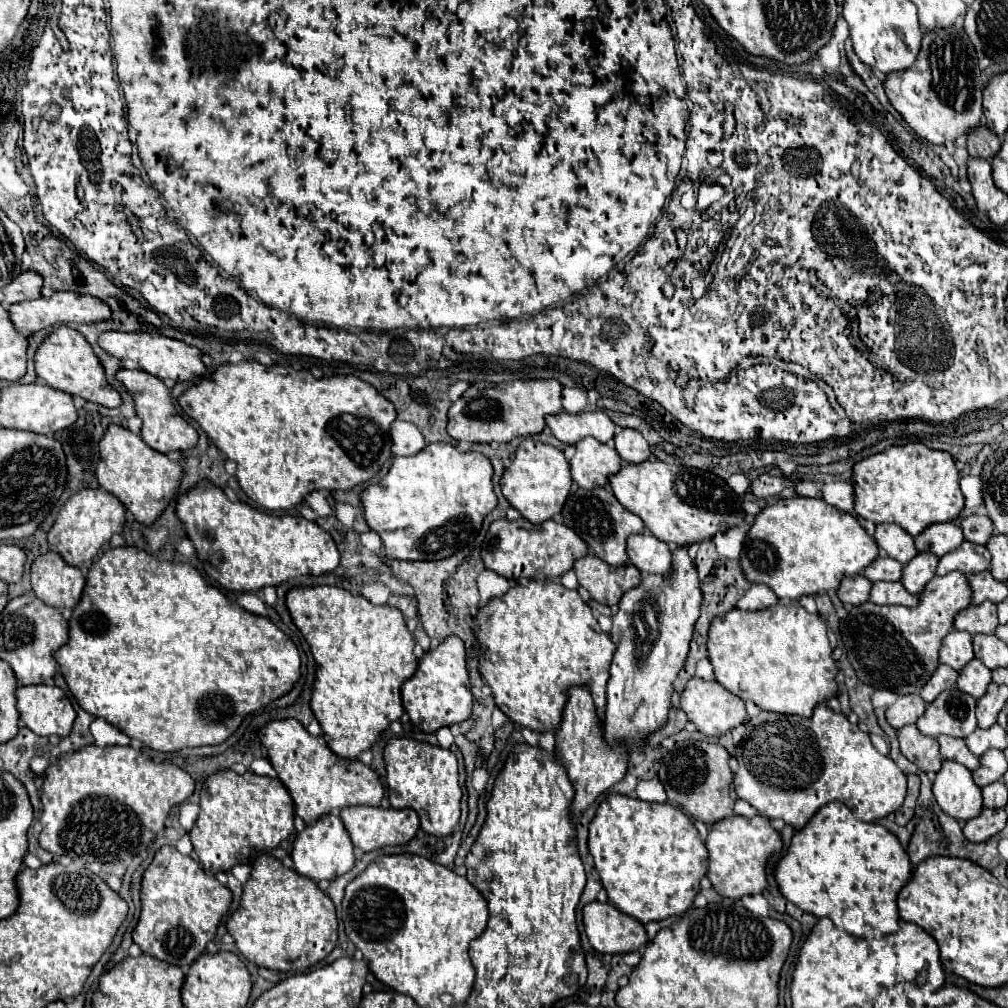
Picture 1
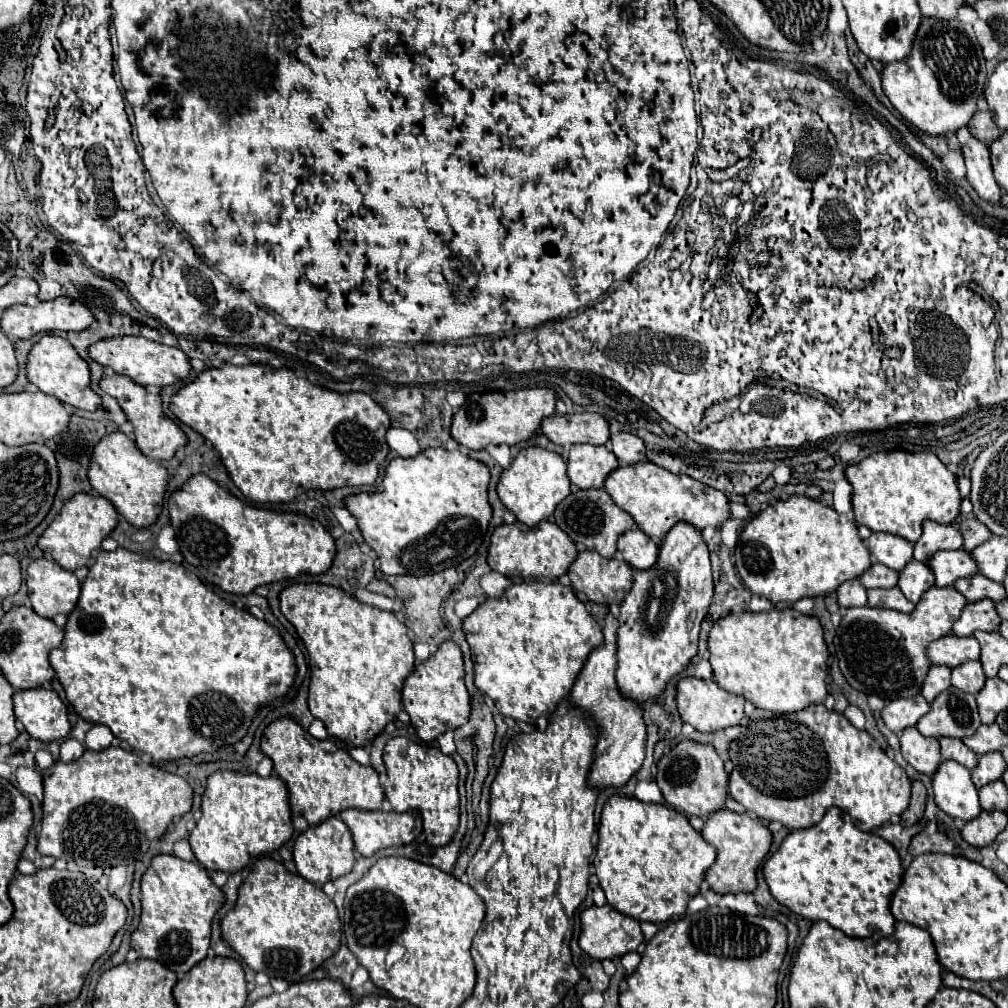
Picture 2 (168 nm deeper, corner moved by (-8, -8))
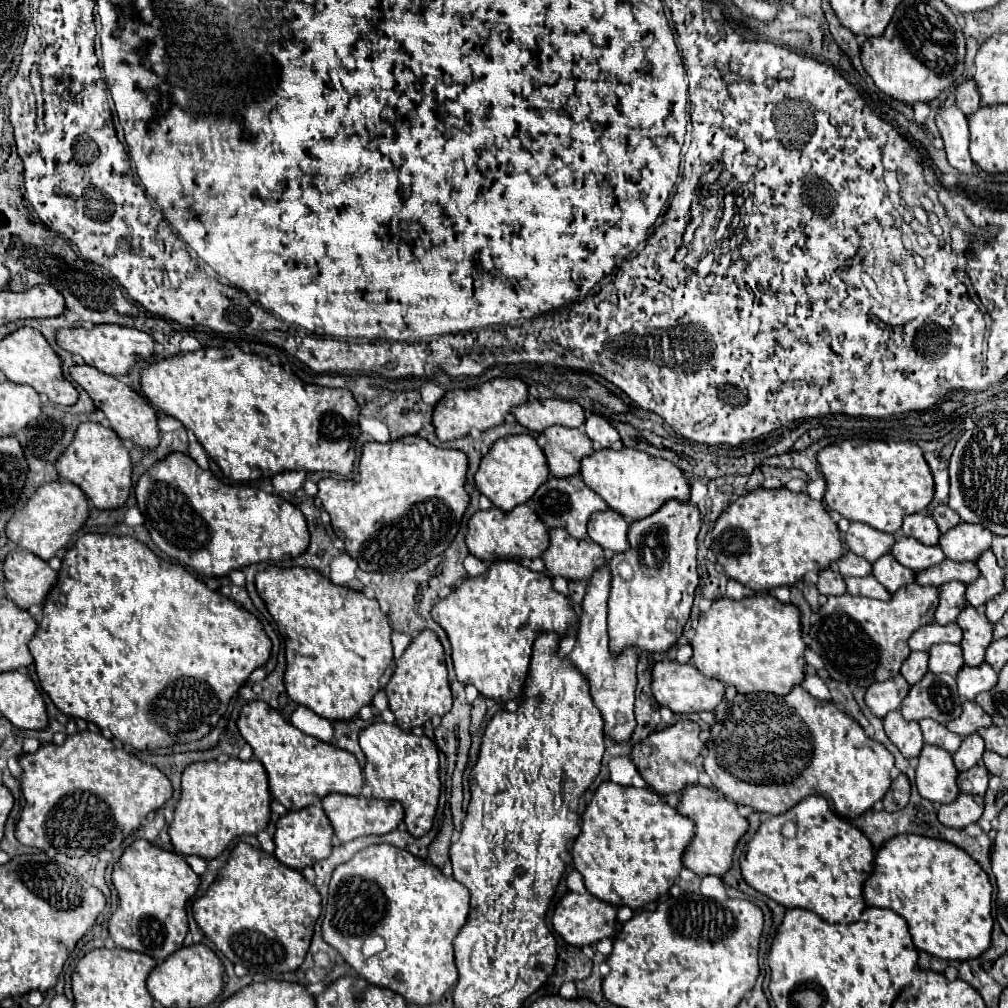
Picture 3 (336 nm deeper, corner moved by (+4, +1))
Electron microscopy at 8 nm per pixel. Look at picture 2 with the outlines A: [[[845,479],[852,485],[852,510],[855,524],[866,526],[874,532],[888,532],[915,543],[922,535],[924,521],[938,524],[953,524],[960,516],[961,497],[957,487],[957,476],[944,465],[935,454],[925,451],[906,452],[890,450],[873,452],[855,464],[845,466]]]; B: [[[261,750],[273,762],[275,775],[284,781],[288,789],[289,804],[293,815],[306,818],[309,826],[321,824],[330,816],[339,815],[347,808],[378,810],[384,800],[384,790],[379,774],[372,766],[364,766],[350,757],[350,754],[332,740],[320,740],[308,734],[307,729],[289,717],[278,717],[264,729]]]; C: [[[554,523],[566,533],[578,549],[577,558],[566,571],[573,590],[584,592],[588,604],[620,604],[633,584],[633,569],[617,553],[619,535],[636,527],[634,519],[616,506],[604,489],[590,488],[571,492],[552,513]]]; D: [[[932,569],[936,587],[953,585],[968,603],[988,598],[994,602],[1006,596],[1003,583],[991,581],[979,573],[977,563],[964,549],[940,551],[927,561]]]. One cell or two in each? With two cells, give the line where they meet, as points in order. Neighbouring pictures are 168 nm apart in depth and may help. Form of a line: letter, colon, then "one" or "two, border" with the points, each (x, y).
A: one
B: one
C: two, border (579, 551), (593, 549), (604, 557), (611, 558), (617, 554)
D: two, border (978, 573), (968, 577), (959, 577), (953, 584)

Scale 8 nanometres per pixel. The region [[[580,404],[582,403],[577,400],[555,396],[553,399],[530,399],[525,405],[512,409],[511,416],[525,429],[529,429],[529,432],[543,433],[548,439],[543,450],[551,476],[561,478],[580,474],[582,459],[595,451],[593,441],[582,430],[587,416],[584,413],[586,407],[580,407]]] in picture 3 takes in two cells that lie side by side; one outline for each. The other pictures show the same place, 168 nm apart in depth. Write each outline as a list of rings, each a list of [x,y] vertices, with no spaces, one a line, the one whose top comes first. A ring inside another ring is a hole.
[[[559,398],[530,399],[525,405],[514,407],[511,416],[529,432],[543,433],[553,425],[569,428],[583,428],[587,416],[580,401]]]
[[[553,425],[543,434],[548,439],[543,450],[551,476],[561,478],[580,474],[582,459],[595,451],[593,441],[581,428]]]

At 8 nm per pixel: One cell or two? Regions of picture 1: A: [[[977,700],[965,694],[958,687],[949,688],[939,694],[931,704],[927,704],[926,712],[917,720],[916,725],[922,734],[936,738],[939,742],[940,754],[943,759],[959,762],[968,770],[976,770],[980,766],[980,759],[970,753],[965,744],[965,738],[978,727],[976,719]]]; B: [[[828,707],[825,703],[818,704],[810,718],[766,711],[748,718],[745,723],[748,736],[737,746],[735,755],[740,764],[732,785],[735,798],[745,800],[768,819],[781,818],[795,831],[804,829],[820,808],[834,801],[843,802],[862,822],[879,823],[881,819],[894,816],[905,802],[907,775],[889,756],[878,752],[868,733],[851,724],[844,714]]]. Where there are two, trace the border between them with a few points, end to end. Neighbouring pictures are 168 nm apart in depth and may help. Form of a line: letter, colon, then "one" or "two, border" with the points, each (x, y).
A: two, border (937, 739), (942, 734), (964, 739)
B: one

